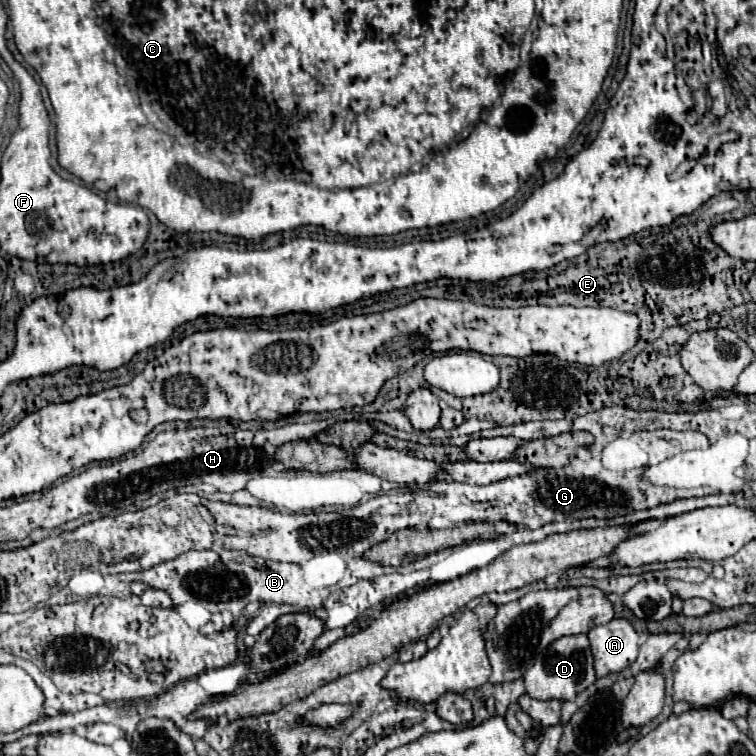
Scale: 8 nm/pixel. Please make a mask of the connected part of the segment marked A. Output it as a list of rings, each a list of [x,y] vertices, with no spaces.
[[[614,618],[608,624],[594,626],[588,632],[596,676],[620,672],[638,656],[638,632],[624,618]]]

